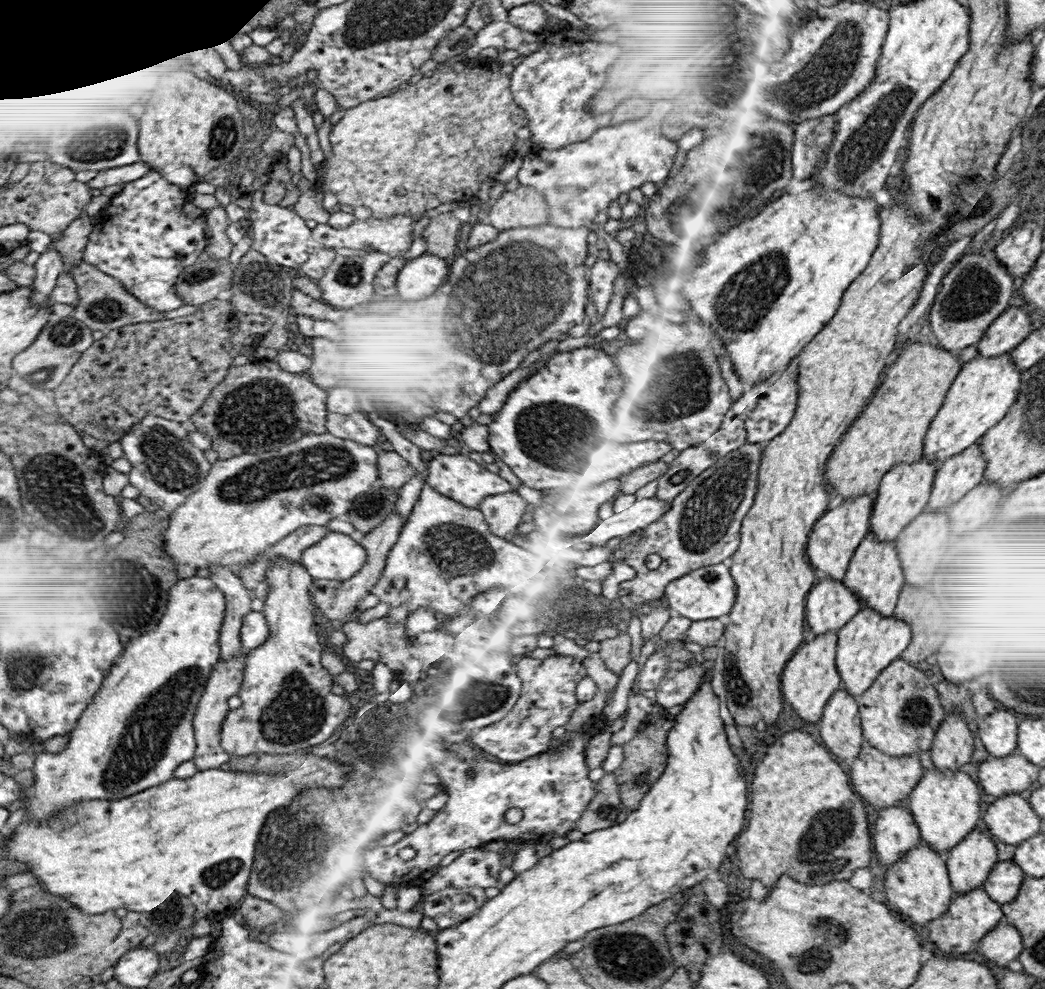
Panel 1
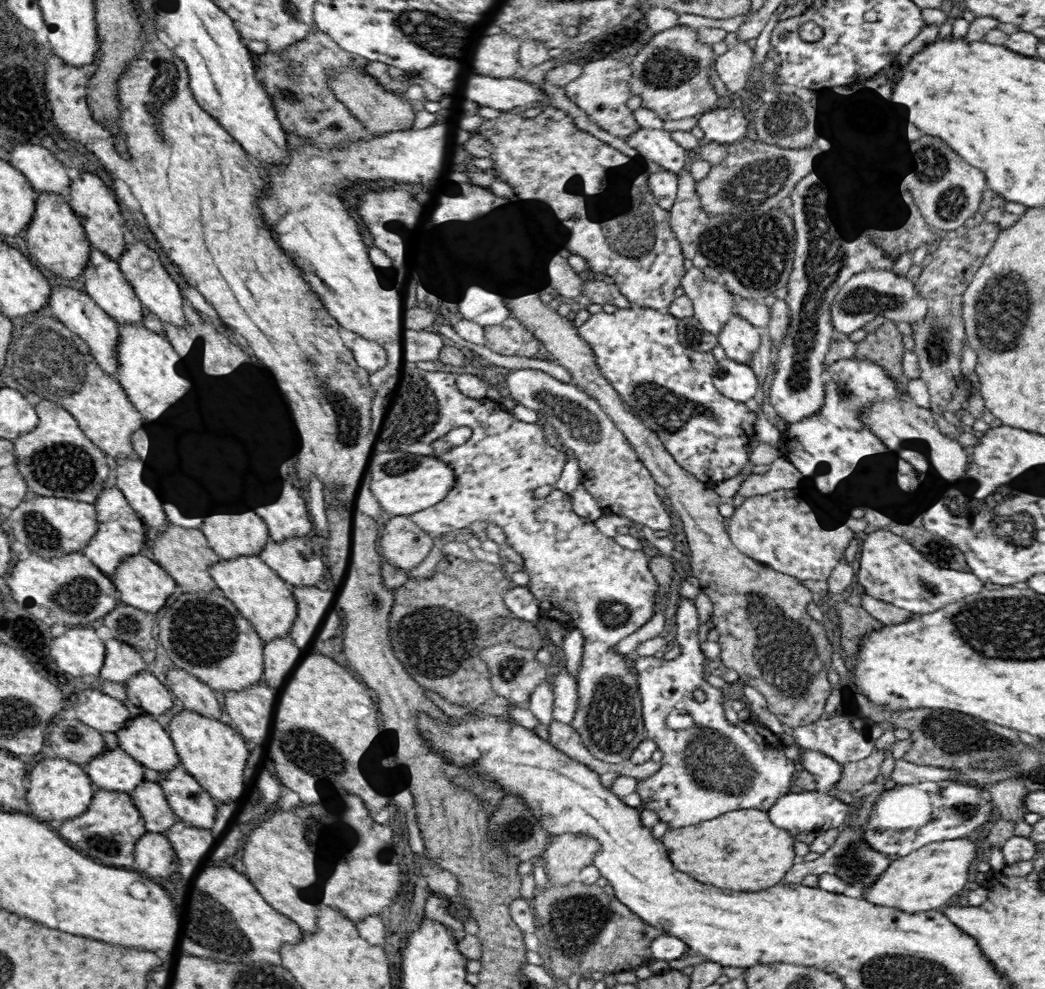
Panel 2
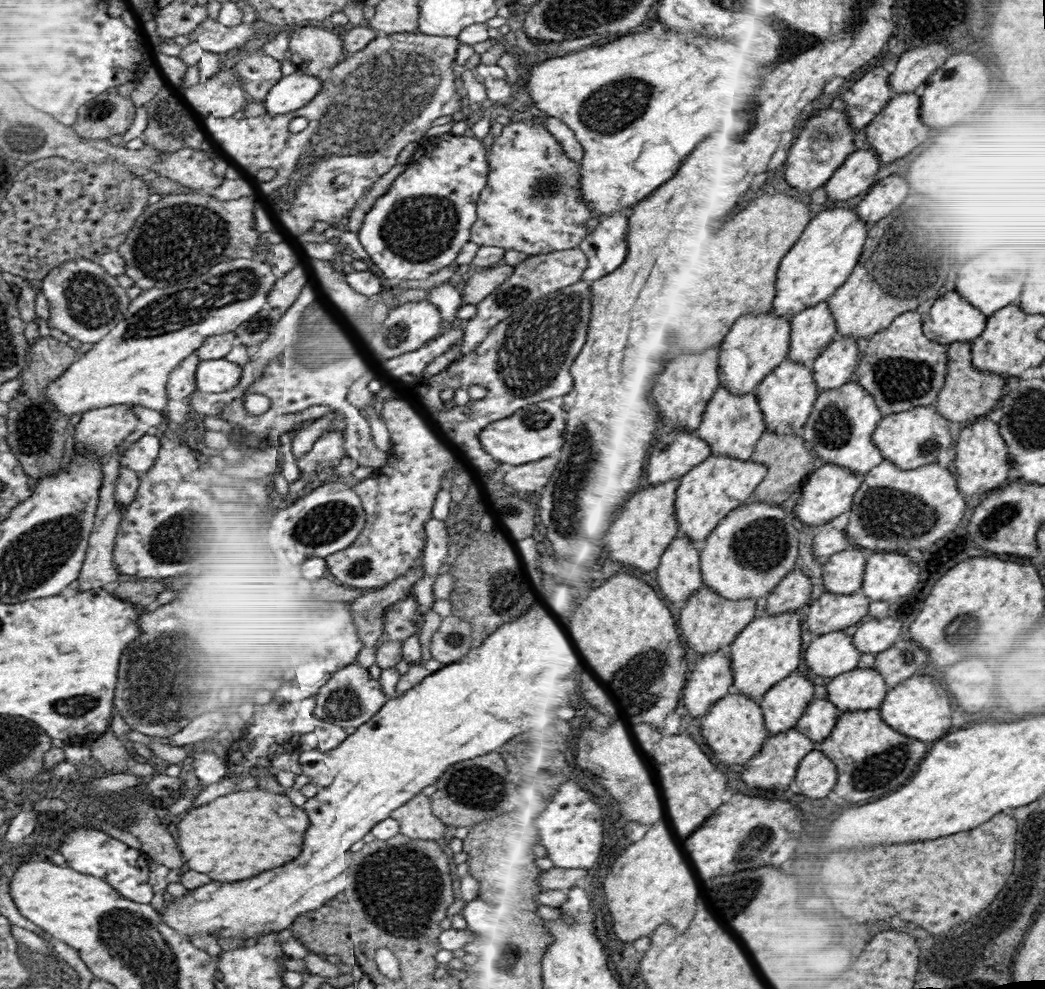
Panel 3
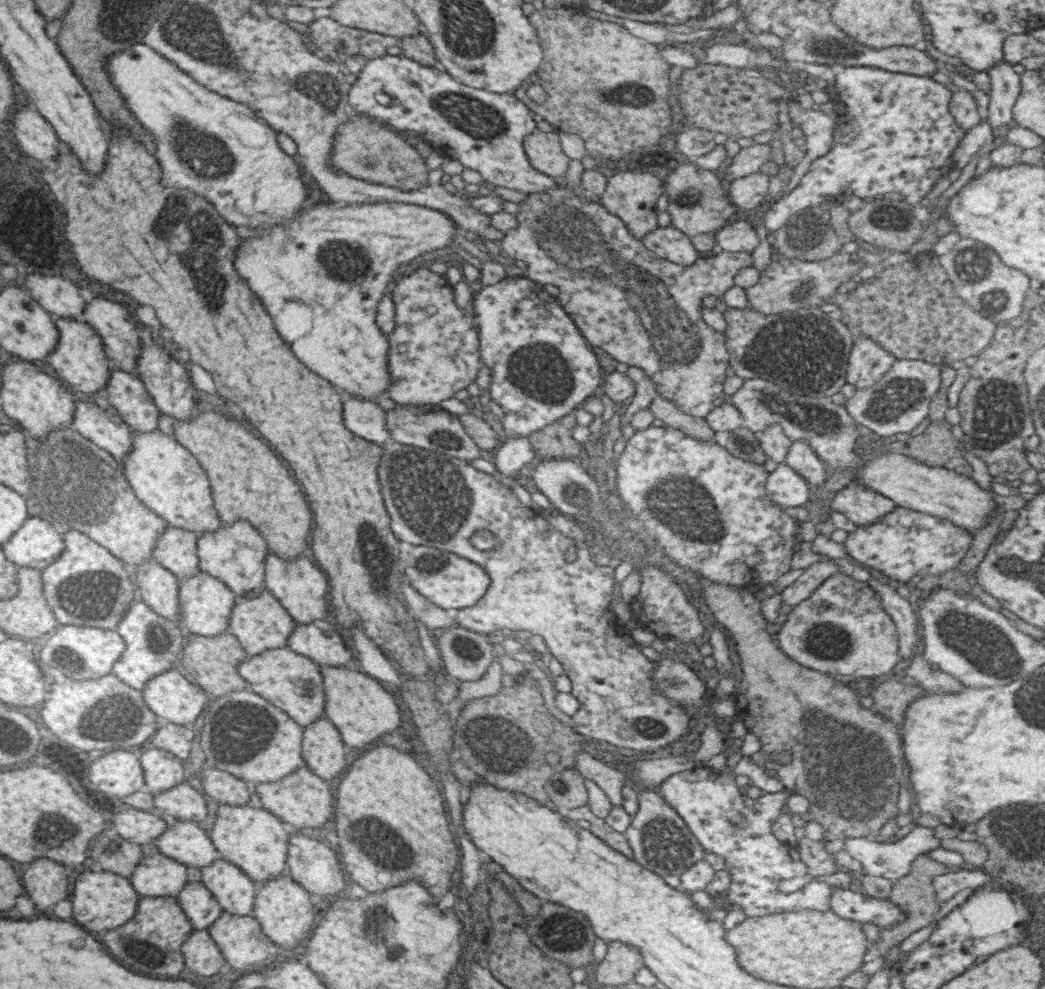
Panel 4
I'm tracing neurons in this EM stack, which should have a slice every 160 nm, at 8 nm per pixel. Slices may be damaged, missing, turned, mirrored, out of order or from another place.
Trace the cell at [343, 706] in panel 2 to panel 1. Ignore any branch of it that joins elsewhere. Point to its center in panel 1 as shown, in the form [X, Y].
[807, 822]

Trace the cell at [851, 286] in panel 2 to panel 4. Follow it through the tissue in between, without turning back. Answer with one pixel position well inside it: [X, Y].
[901, 400]

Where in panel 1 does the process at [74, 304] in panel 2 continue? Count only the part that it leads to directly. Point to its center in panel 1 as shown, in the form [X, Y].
[1043, 340]

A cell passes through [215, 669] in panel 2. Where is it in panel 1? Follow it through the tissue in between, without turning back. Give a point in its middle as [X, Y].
[900, 713]

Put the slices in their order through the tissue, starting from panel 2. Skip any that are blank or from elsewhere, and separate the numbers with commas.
2, 4, 3, 1

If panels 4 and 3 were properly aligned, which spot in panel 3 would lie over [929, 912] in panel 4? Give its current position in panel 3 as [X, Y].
[105, 811]

